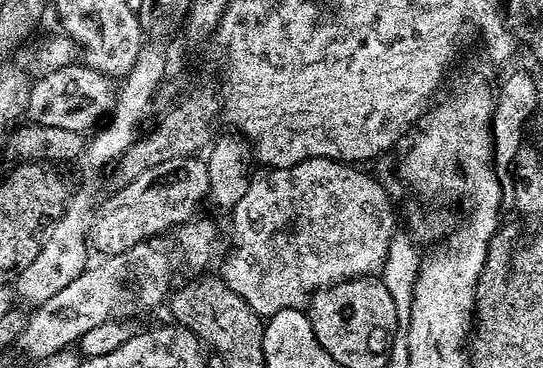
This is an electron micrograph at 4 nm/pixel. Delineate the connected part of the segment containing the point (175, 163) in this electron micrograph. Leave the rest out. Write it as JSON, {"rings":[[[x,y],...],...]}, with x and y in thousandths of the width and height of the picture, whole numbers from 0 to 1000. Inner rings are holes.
{"rings":[[[363,421],[317,429],[265,462],[265,473],[210,519],[217,522],[203,522],[180,557],[162,644],[164,671],[175,688],[190,685],[195,701],[238,690],[262,668],[274,641],[291,641],[311,620],[326,622],[359,595],[365,552],[387,530],[383,451],[379,435]]]}

